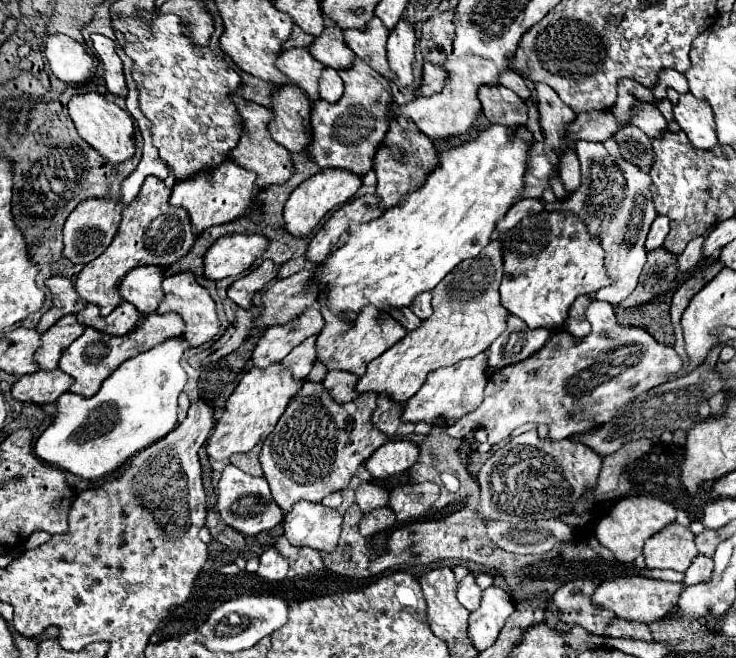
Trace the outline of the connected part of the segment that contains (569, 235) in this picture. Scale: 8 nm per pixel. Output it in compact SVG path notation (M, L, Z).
M552 211L524 217L514 229L500 233L504 277L500 283L502 305L530 329L558 329L578 295L610 285L604 249L586 223L570 211Z

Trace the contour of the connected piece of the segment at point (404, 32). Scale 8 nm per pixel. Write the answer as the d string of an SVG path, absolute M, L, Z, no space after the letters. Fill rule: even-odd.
M402 19L394 31L390 31L390 37L386 41L386 59L390 69L396 73L396 79L392 83L400 87L410 87L414 77L412 77L412 61L414 61L414 45L416 45L416 35L410 25Z

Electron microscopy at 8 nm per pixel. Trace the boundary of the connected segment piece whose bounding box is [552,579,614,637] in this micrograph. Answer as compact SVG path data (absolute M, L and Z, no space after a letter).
M592 579L570 581L554 593L552 603L556 605L558 613L562 613L562 621L566 621L568 629L570 625L580 625L590 635L608 637L606 627L614 619L614 613L592 605L590 597L596 587L598 587L598 581L592 581Z

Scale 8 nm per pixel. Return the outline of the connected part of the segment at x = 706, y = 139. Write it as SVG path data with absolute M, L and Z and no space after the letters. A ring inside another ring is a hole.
M690 93L680 95L678 105L674 105L674 121L688 135L692 147L710 149L714 147L714 113L706 101L698 101Z

